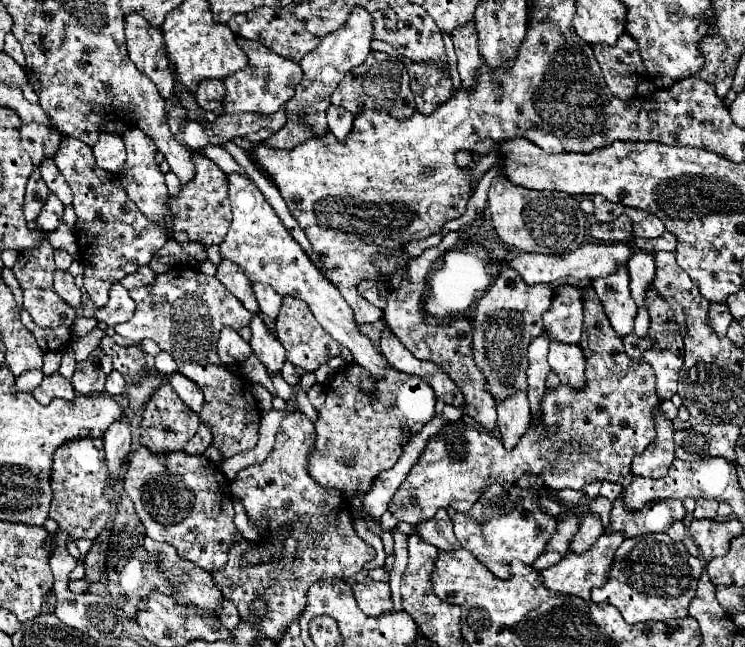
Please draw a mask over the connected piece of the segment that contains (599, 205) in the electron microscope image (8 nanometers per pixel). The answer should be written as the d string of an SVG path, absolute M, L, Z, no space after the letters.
M594 196L594 208L594 216L598 222L614 222L624 212L622 204L610 202L604 196Z

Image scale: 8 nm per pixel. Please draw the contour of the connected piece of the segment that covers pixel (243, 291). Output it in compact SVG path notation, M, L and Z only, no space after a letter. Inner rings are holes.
M222 260L216 278L246 306L246 310L250 310L252 314L260 314L256 296L252 294L252 282L246 278L242 268L238 268L238 264L230 260Z

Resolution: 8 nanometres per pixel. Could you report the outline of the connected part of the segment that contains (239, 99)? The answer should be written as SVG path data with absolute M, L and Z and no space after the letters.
M238 38L236 42L248 56L248 66L244 70L232 74L230 78L226 78L224 86L226 86L228 94L226 94L226 102L224 102L224 112L226 114L234 114L234 112L274 114L282 104L286 104L294 96L294 92L288 92L288 90L294 90L294 86L302 80L300 64L292 62L292 60L284 60L282 56L266 50L266 46L262 46L254 40Z

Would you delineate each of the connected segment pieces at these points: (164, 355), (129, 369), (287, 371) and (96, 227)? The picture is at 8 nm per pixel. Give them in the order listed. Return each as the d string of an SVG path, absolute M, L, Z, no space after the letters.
M160 352L156 356L156 364L154 368L160 372L160 374L174 374L176 372L176 362L172 360L172 356L168 352Z
M104 336L100 342L100 348L112 358L114 362L114 370L122 372L124 376L138 376L138 372L142 372L146 360L144 354L136 348L136 346L118 346L110 336Z
M288 360L284 363L284 372L282 372L282 378L290 384L290 386L296 386L298 382L300 382L300 372L292 366L292 363L289 362Z
M64 136L60 148L54 156L54 162L56 162L58 170L62 172L62 176L66 178L66 182L70 184L70 188L74 192L74 210L76 210L76 216L78 216L74 234L76 234L78 246L80 246L80 250L78 250L80 262L86 266L86 270L84 270L84 290L98 308L106 306L110 286L114 282L120 282L126 274L136 272L136 268L146 266L152 260L152 256L172 238L172 232L162 228L160 224L150 224L138 212L136 204L130 202L126 192L122 192L122 186L118 184L118 178L112 176L112 172L106 172L106 170L102 170L94 164L92 148L88 144L82 144L80 140L70 140L68 136Z

